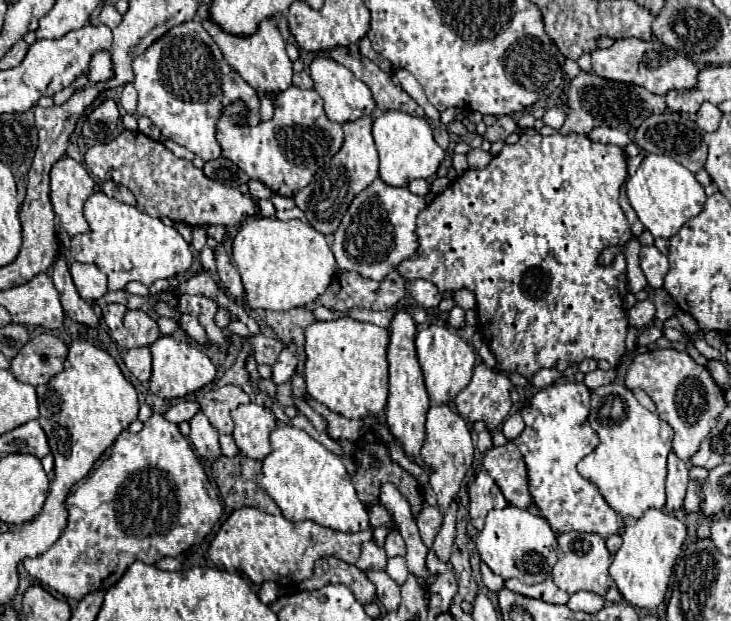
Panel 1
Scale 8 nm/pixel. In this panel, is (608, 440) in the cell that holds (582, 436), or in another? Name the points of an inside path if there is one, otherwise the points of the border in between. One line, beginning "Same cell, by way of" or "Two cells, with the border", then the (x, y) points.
Two cells, with the border (590, 398), (588, 423), (592, 431), (595, 431), (599, 437), (599, 445), (577, 464), (577, 470), (583, 477)

